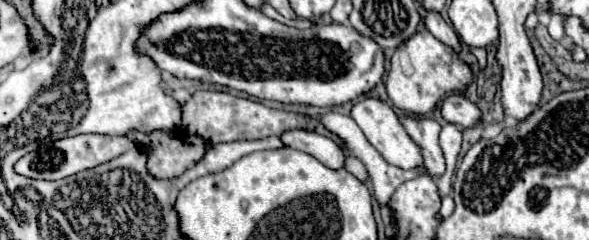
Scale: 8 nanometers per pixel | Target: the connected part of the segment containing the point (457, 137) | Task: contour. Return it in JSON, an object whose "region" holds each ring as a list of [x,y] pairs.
{"region":[[[448,123],[442,127],[440,131],[440,147],[442,147],[442,153],[444,153],[444,159],[446,159],[446,173],[442,177],[446,177],[450,173],[450,177],[453,176],[456,168],[456,159],[458,159],[458,153],[460,153],[460,143],[462,143],[462,133],[456,129],[456,125]]]}

